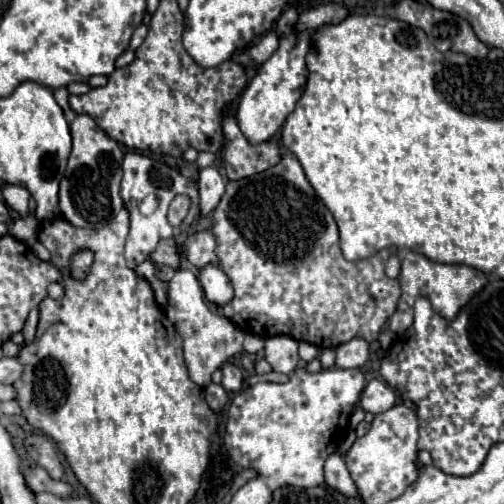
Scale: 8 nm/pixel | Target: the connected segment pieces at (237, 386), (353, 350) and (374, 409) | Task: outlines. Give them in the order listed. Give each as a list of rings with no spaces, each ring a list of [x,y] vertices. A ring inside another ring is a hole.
[[[224,365],[222,367],[222,373],[224,373],[224,379],[222,379],[222,387],[226,391],[232,391],[232,393],[238,393],[242,387],[244,387],[244,373],[236,367],[236,365]]]
[[[352,339],[340,347],[336,347],[336,367],[340,369],[356,369],[368,361],[368,341]]]
[[[372,379],[366,383],[360,395],[360,407],[370,413],[384,413],[396,403],[394,391],[382,379]]]

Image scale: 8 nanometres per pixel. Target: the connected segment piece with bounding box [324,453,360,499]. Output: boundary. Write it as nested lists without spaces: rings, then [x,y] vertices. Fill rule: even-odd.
[[[332,453],[326,463],[324,463],[324,477],[326,477],[326,485],[336,489],[338,493],[342,493],[344,497],[358,497],[358,487],[356,483],[352,481],[348,469],[346,469],[346,463],[344,463],[344,457],[340,453]]]

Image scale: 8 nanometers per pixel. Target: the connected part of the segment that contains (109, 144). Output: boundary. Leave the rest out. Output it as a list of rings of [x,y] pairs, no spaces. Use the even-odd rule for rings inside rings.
[[[76,115],[76,119],[70,123],[70,135],[72,153],[68,169],[60,181],[58,209],[62,217],[76,227],[100,229],[124,207],[124,201],[118,195],[122,179],[122,147],[110,139],[90,115]]]

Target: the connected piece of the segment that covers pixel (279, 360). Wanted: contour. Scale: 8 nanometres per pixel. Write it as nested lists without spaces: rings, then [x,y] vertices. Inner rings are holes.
[[[276,335],[266,341],[266,361],[278,373],[292,373],[298,365],[298,341],[288,335]]]

